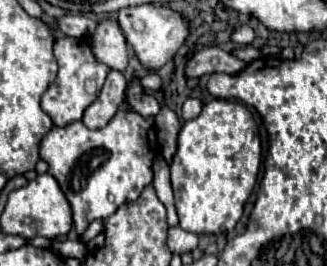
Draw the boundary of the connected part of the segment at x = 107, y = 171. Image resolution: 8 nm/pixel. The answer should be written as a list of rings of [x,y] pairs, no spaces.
[[[123,106],[117,110],[117,114],[111,118],[111,122],[105,128],[89,130],[83,122],[73,122],[63,128],[51,128],[43,140],[39,156],[49,164],[49,174],[59,182],[59,188],[63,190],[65,198],[71,204],[73,212],[73,226],[77,234],[85,232],[87,224],[95,218],[109,218],[123,200],[137,200],[141,190],[151,184],[153,172],[151,164],[157,150],[157,134],[155,134],[155,120],[135,116],[133,112],[127,112]]]

